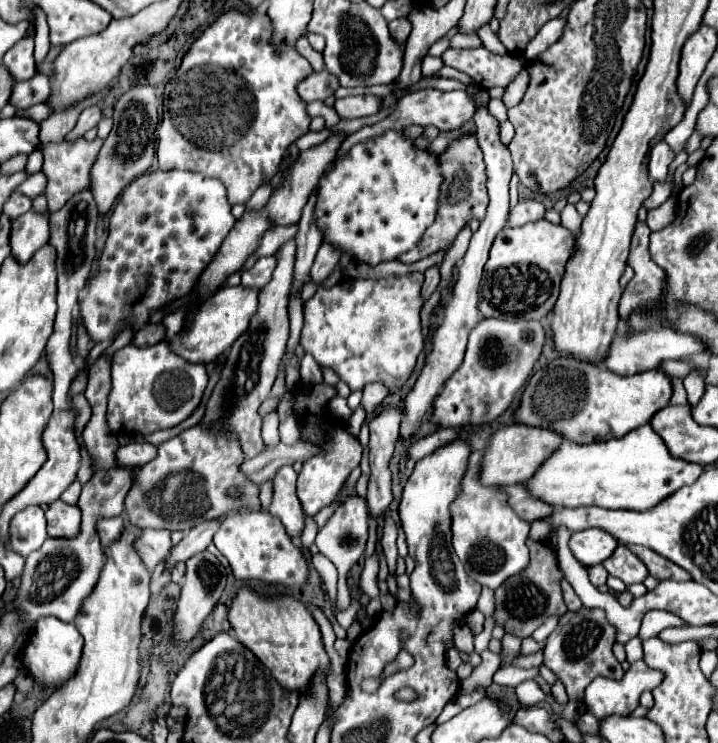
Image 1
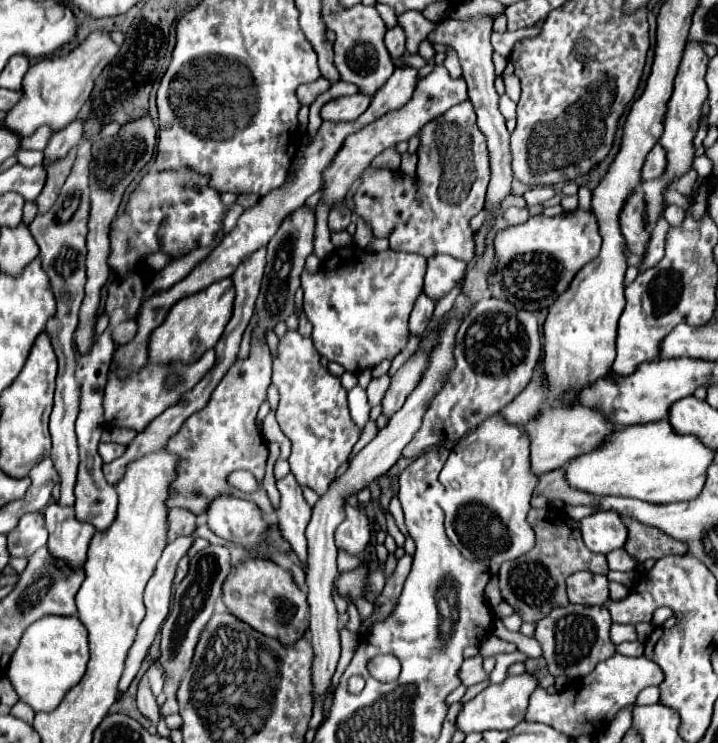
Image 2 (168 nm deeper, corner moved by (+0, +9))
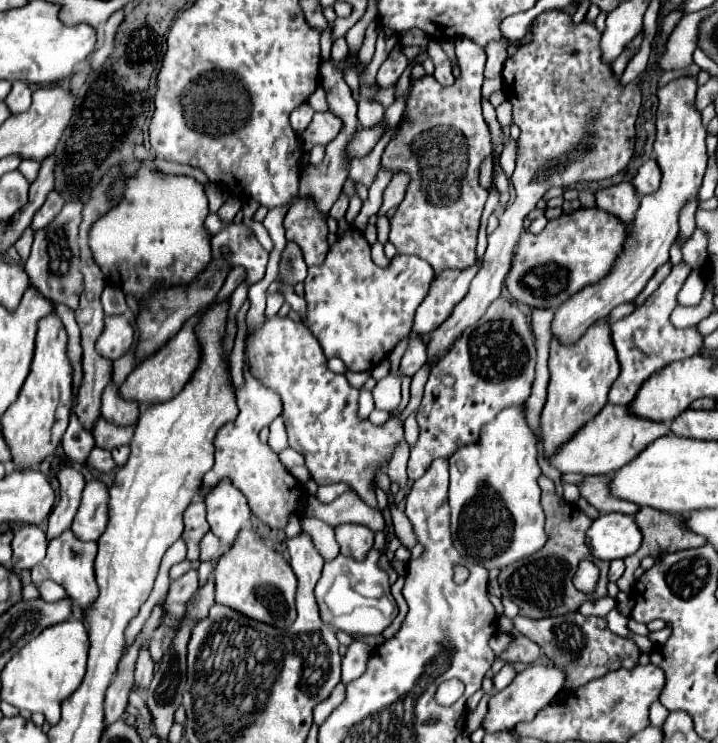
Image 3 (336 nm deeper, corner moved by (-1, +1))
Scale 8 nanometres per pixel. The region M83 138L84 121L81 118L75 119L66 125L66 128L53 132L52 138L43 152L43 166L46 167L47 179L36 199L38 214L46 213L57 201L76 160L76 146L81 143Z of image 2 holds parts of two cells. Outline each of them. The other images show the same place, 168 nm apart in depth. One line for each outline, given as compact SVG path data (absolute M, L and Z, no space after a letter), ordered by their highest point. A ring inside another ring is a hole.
M77 118L66 128L60 129L58 132L53 132L52 138L44 149L44 162L43 166L53 163L58 159L66 156L70 149L75 148L81 143L84 138L84 121Z
M75 147L70 149L66 156L47 164L45 168L47 173L46 184L36 199L38 214L46 213L54 205L54 202L57 201L59 193L71 173L76 157L77 148Z

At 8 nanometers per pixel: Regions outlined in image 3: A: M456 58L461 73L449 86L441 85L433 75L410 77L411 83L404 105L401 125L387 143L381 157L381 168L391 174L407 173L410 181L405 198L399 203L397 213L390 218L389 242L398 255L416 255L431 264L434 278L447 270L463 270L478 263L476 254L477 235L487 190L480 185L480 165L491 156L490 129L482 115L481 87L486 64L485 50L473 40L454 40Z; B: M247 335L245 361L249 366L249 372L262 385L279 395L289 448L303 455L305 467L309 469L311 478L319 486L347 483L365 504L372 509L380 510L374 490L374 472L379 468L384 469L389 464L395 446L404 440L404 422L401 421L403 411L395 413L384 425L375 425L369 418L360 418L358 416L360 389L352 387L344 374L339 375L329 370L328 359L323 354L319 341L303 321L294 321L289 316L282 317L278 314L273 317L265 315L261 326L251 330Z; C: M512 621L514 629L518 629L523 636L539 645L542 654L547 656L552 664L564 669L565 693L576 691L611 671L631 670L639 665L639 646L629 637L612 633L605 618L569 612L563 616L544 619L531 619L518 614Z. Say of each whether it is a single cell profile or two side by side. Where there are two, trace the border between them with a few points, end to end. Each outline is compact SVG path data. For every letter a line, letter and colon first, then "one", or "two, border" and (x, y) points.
A: one
B: one
C: one

